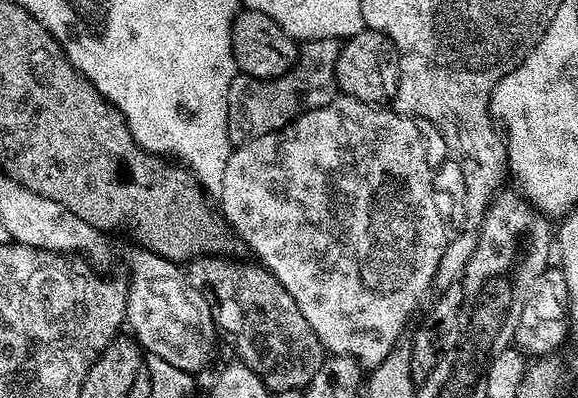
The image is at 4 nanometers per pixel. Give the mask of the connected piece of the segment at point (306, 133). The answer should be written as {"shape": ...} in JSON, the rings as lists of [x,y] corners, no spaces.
{"shape":[[[337,95],[326,107],[307,109],[295,117],[289,125],[273,133],[247,141],[245,145],[233,148],[226,163],[226,175],[222,175],[222,195],[218,199],[218,209],[231,232],[239,237],[245,246],[256,252],[255,260],[268,269],[290,291],[290,299],[298,303],[298,311],[306,318],[306,323],[314,327],[329,354],[341,353],[360,362],[365,370],[375,369],[390,351],[396,348],[408,320],[416,313],[416,308],[424,301],[428,292],[433,292],[432,280],[438,271],[438,265],[448,246],[450,232],[444,222],[444,213],[440,210],[440,201],[436,198],[436,185],[432,182],[432,169],[428,166],[428,149],[424,146],[421,126],[413,118],[404,117],[388,107],[362,103],[353,97]]]}

